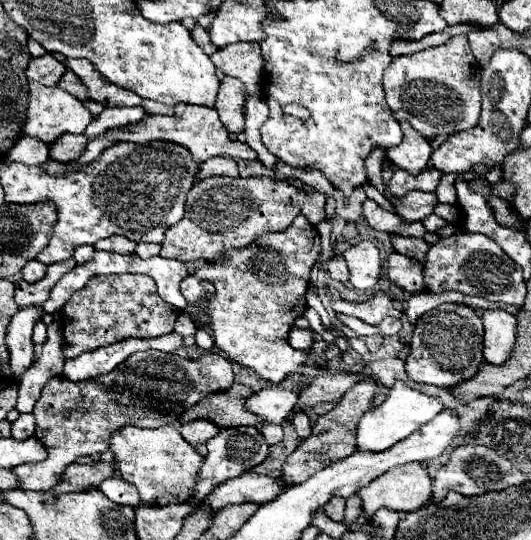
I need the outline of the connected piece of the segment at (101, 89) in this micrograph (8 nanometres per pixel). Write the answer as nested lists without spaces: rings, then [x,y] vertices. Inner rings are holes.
[[[68,59],[66,67],[70,67],[80,77],[82,85],[88,89],[88,97],[102,103],[104,107],[132,107],[142,103],[136,93],[108,83],[108,79],[104,79],[100,71],[96,71],[96,67],[88,63],[88,59]]]

